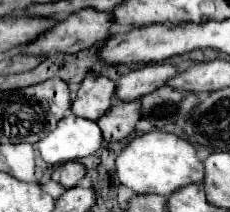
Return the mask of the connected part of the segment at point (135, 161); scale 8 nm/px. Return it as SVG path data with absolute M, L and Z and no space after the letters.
M151 131L141 137L135 137L117 157L117 177L119 181L133 189L137 195L141 193L159 193L159 195L171 195L171 191L177 191L179 187L187 187L191 183L203 181L203 163L199 161L195 147L173 135L163 131Z

